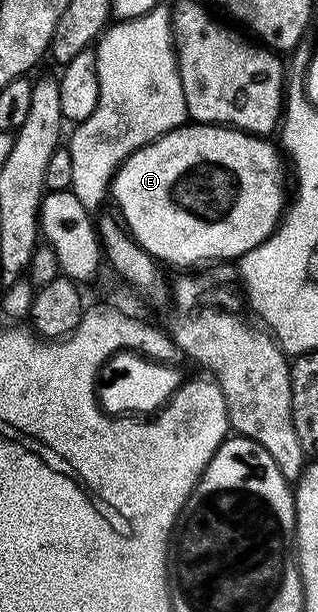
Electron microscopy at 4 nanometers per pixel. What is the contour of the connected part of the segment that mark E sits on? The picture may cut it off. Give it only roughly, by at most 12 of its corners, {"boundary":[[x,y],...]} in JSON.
{"boundary":[[182,125],[121,162],[161,265],[240,260],[287,210],[278,144]]}

